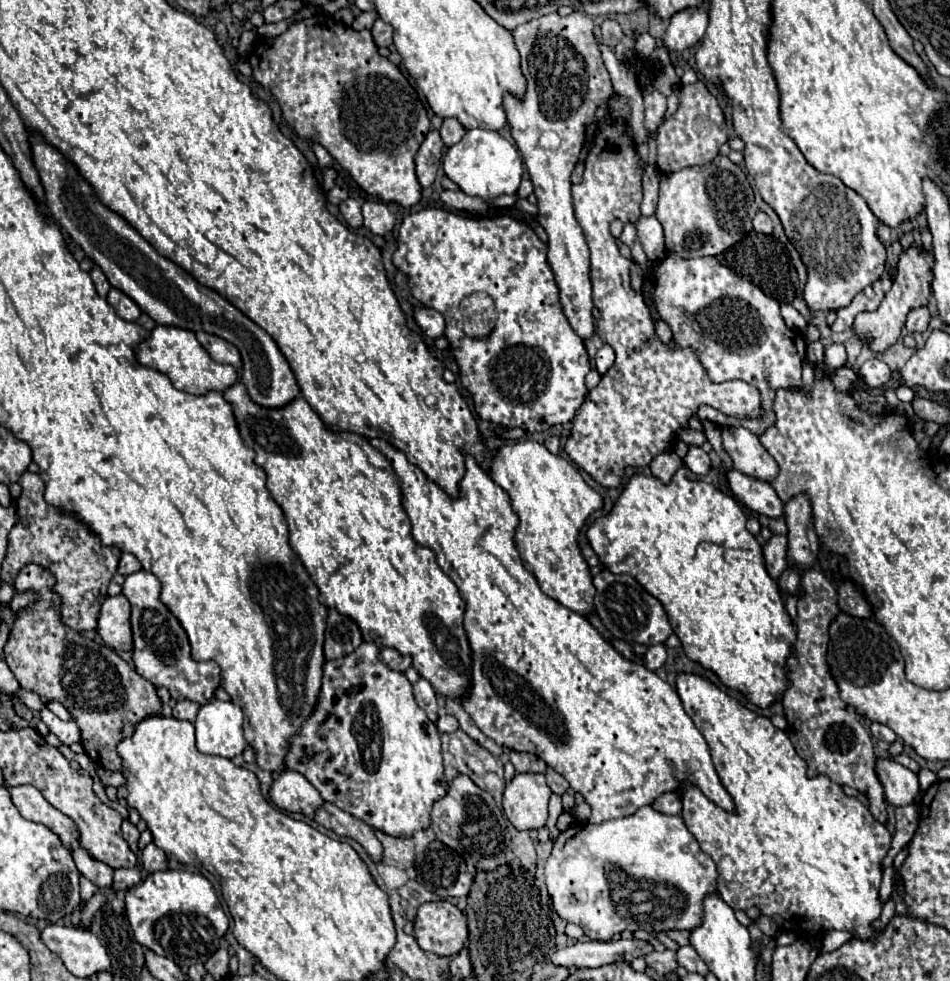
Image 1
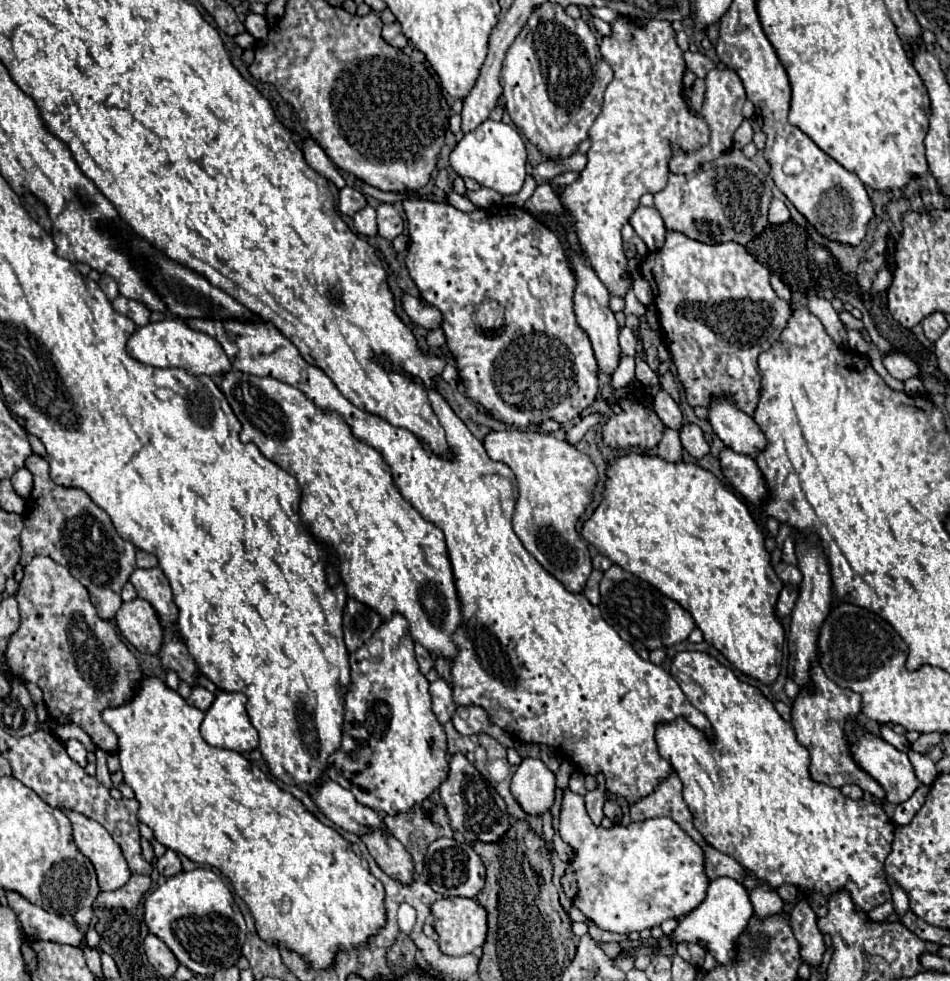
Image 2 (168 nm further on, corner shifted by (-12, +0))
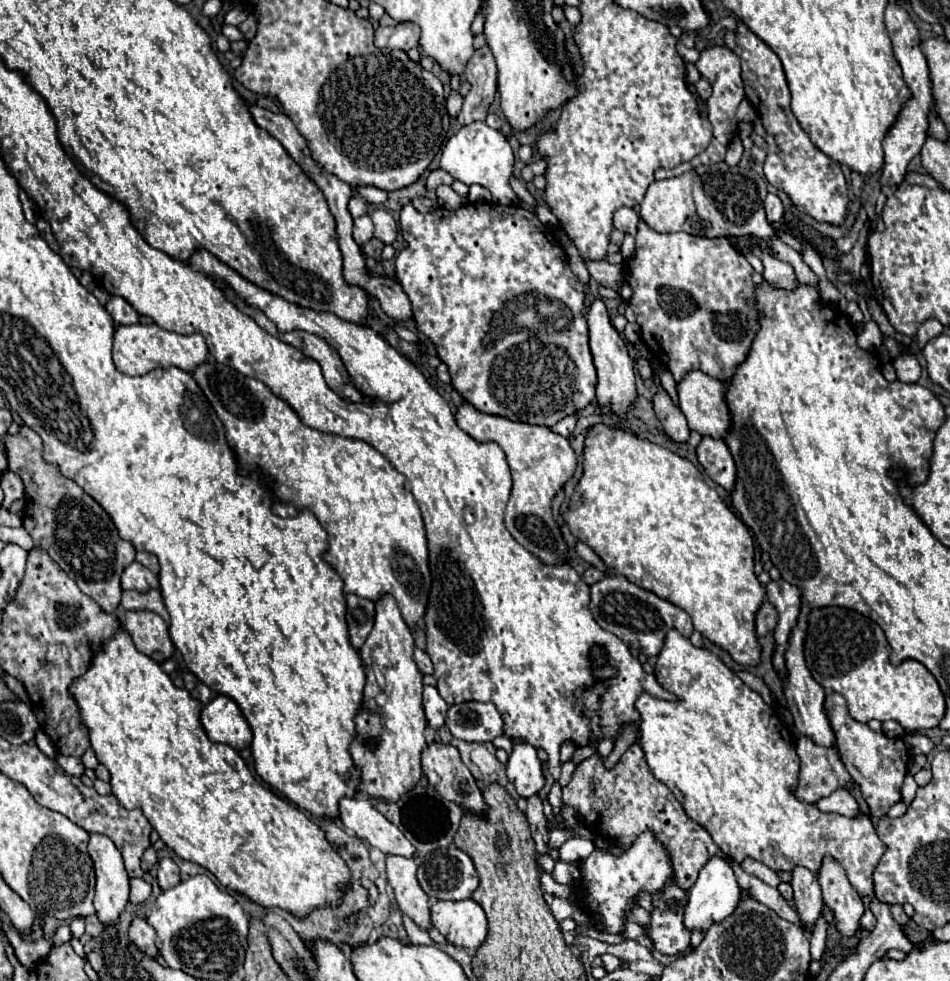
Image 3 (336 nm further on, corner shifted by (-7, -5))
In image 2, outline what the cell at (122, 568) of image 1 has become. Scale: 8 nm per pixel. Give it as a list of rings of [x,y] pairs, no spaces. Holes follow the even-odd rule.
[[[144,550],[136,552],[136,568],[154,568],[154,566],[158,566],[158,560],[152,554]]]

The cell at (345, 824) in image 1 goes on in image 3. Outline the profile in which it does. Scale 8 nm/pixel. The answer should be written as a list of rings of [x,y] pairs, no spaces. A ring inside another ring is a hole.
[[[387,855],[387,879],[389,885],[393,887],[395,899],[399,903],[399,909],[409,915],[419,927],[431,929],[429,921],[429,899],[427,893],[419,887],[419,881],[415,877],[417,863],[407,857],[397,857],[397,855]]]

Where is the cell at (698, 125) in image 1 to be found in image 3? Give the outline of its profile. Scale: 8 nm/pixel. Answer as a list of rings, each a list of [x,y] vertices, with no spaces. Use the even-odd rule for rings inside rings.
[[[715,45],[715,47],[709,47],[709,49],[703,49],[701,51],[701,57],[695,61],[695,67],[697,71],[711,81],[713,85],[713,93],[711,97],[707,99],[707,115],[709,115],[709,121],[713,125],[713,139],[709,143],[709,147],[699,153],[695,159],[687,161],[687,163],[681,163],[673,169],[659,169],[655,171],[655,179],[667,179],[667,177],[675,177],[675,175],[681,175],[685,173],[687,169],[693,169],[697,165],[707,165],[707,163],[721,163],[725,159],[725,151],[727,151],[727,145],[731,143],[731,139],[737,135],[737,119],[735,119],[735,111],[737,111],[737,105],[739,101],[745,97],[743,93],[743,81],[741,81],[741,61],[739,57],[723,47],[723,45]]]

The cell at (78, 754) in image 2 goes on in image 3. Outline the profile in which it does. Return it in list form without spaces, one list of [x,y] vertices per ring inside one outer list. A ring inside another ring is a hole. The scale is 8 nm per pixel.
[[[57,755],[57,763],[59,767],[63,767],[63,771],[67,771],[69,775],[75,775],[75,777],[81,777],[85,767],[81,763],[79,757],[67,757],[67,755]]]

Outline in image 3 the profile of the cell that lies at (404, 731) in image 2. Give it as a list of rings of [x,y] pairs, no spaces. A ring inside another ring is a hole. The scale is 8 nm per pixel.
[[[383,595],[375,601],[375,625],[373,631],[369,633],[365,645],[361,647],[361,657],[367,665],[367,687],[365,687],[365,711],[361,715],[357,715],[355,723],[357,723],[357,739],[351,745],[351,755],[355,759],[355,765],[361,769],[361,785],[359,785],[359,793],[365,795],[373,795],[377,799],[385,799],[385,801],[397,801],[405,791],[409,791],[411,787],[415,787],[421,779],[421,753],[427,747],[427,739],[425,739],[425,729],[427,729],[427,719],[423,713],[423,705],[421,705],[421,691],[423,691],[423,675],[419,673],[415,661],[413,661],[413,635],[407,627],[407,623],[401,617],[401,611],[395,603],[395,599],[391,595]],[[371,665],[377,665],[379,671],[383,673],[385,679],[385,691],[377,691],[377,681],[375,681],[375,673],[371,669]],[[369,739],[375,739],[375,751],[369,751],[369,747],[365,745]]]

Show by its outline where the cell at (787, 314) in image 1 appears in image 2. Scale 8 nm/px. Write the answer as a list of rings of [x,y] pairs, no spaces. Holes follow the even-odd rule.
[[[771,273],[770,283],[780,298],[792,304],[792,296],[790,296],[790,292],[788,292],[788,287],[782,282],[782,280],[780,280],[780,278],[778,278],[778,276],[776,276],[776,274]]]

